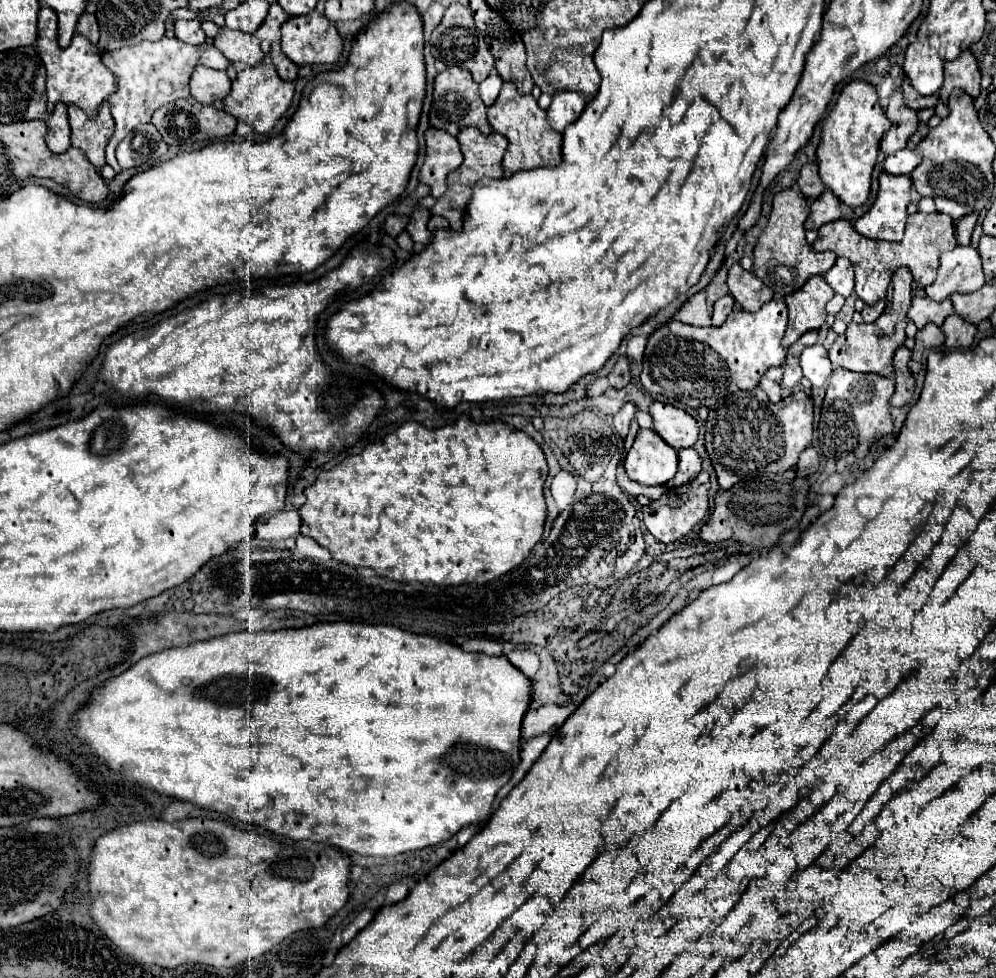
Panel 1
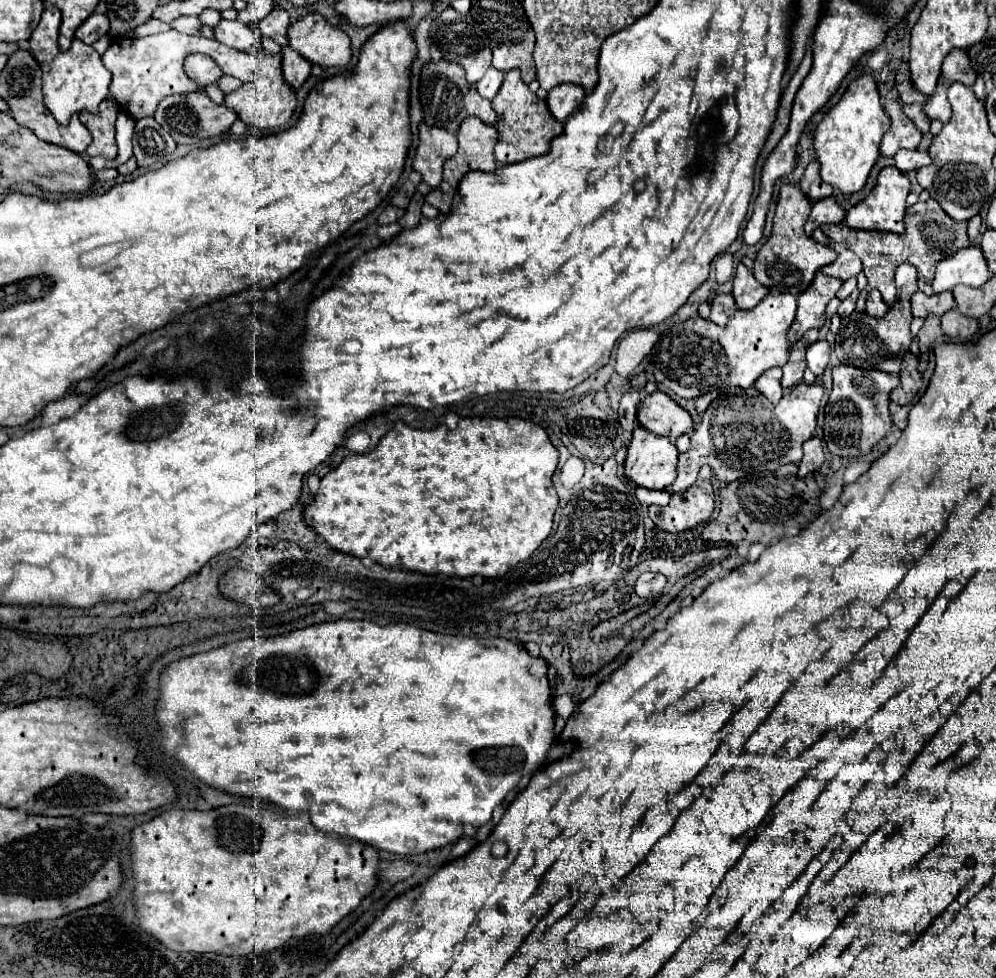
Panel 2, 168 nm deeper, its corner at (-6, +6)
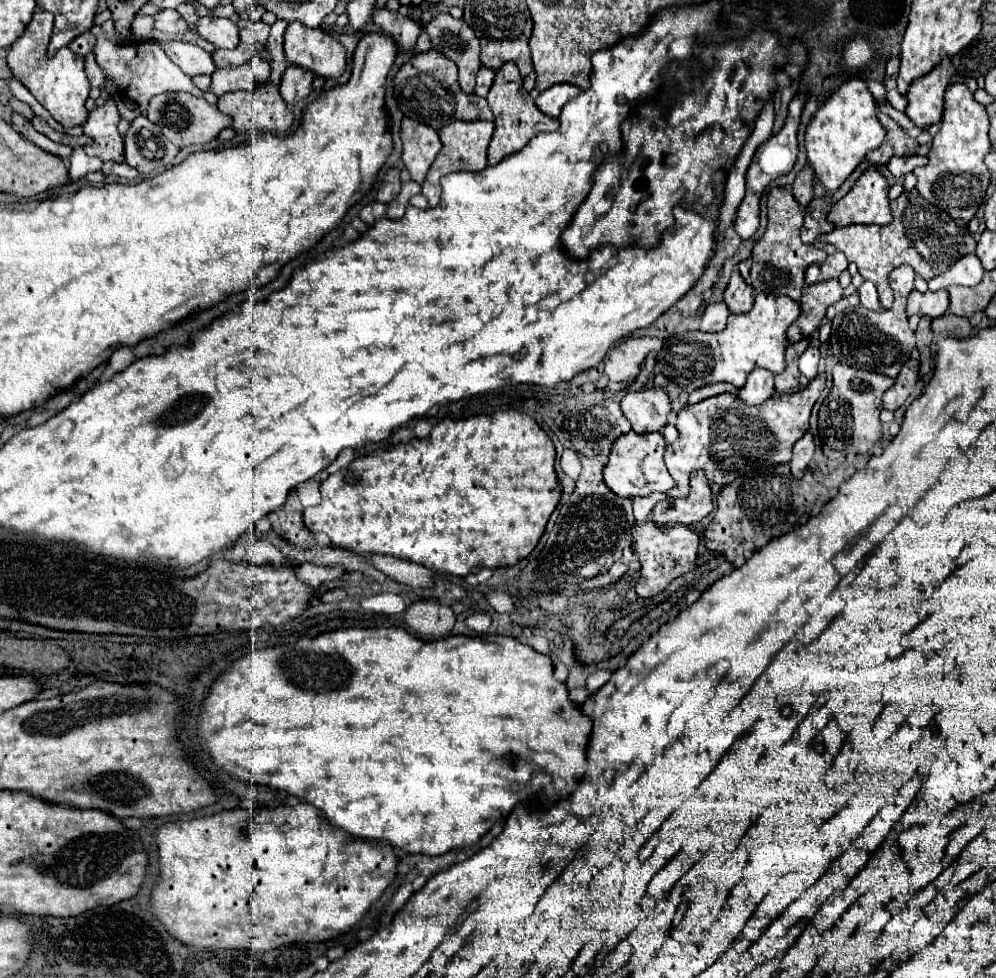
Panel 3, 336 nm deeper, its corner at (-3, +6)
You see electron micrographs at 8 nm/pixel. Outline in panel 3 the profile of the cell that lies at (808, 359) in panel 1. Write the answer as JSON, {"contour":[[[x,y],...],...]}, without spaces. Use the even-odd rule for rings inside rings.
{"contour":[[[809,346],[801,358],[799,358],[799,370],[805,378],[813,380],[817,376],[817,364],[819,364],[819,348],[817,346]]]}

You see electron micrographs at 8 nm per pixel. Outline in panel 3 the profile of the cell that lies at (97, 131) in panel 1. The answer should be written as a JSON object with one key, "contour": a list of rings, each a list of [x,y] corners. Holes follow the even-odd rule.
{"contour":[[[113,100],[89,112],[89,118],[83,124],[83,130],[85,130],[85,136],[91,136],[95,140],[95,146],[83,146],[87,156],[97,156],[101,160],[113,160],[113,162],[125,160],[123,138],[117,130],[119,120],[121,116]]]}

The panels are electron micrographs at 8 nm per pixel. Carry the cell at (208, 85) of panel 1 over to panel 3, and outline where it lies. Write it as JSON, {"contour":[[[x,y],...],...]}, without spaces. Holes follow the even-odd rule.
{"contour":[[[159,40],[159,44],[163,46],[165,54],[187,74],[187,76],[197,76],[197,74],[213,74],[215,72],[215,64],[209,52],[205,52],[203,48],[189,44],[189,42],[181,42],[181,40]]]}

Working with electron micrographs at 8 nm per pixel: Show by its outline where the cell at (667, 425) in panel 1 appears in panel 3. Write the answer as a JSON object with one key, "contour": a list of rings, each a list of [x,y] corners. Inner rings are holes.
{"contour":[[[663,388],[629,392],[621,400],[621,412],[631,422],[637,434],[661,430],[667,422],[667,414],[671,412],[669,396]]]}

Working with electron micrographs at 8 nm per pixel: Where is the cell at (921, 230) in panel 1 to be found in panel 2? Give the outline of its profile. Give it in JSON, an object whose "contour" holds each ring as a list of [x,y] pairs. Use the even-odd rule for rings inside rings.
{"contour":[[[936,200],[928,202],[918,202],[906,210],[906,230],[904,234],[892,234],[892,232],[864,232],[850,228],[846,224],[824,224],[820,226],[822,232],[836,244],[846,246],[852,250],[864,264],[864,274],[868,278],[868,286],[880,290],[882,300],[888,306],[894,304],[896,298],[896,288],[894,275],[896,268],[904,262],[912,264],[918,268],[918,273],[926,278],[926,282],[934,280],[934,270],[936,262],[944,258],[944,254],[954,254],[954,250],[966,248],[968,234],[966,234],[966,222],[956,222],[952,220]]]}

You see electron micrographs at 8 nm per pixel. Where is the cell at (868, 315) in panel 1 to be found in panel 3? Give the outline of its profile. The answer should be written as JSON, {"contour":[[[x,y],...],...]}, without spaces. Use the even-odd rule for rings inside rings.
{"contour":[[[865,280],[865,282],[859,286],[857,294],[859,294],[859,298],[861,298],[861,304],[863,304],[865,308],[869,308],[869,310],[881,310],[881,304],[879,304],[877,290],[875,290],[875,286],[873,286],[871,282],[867,282],[867,280]]]}

